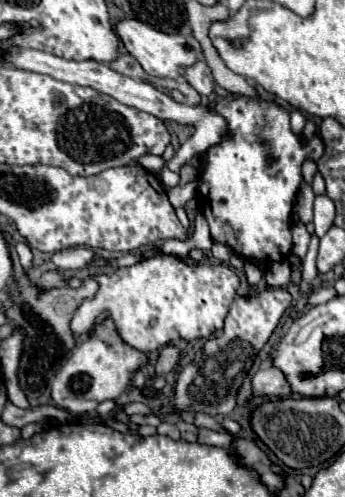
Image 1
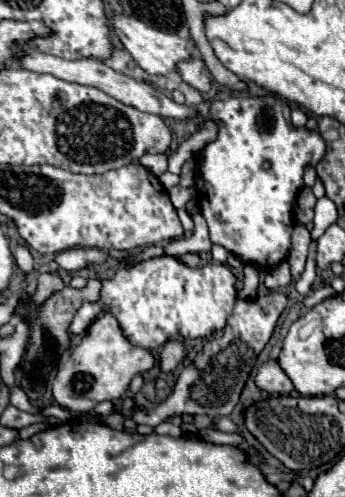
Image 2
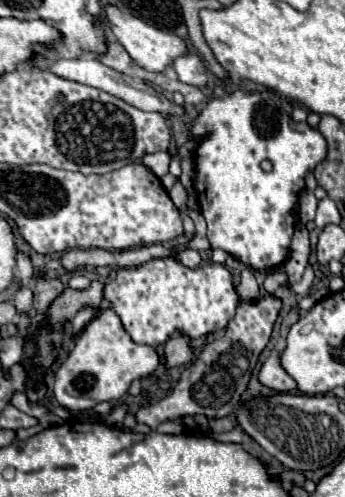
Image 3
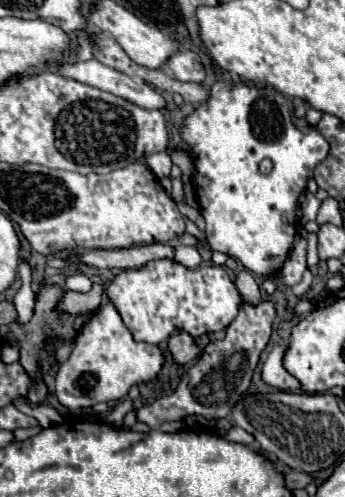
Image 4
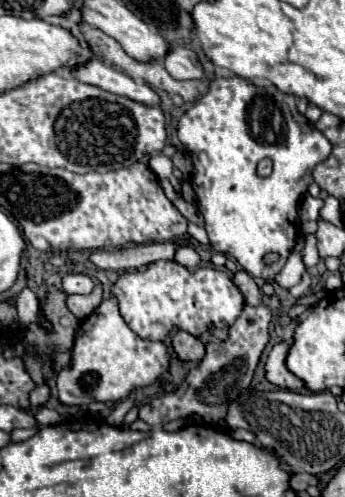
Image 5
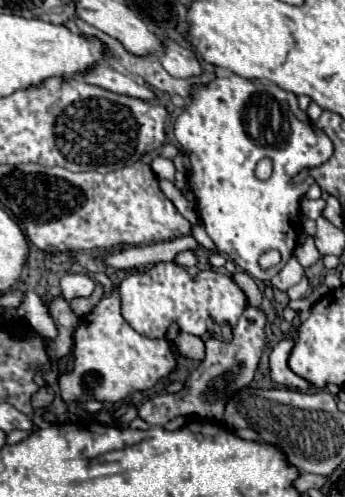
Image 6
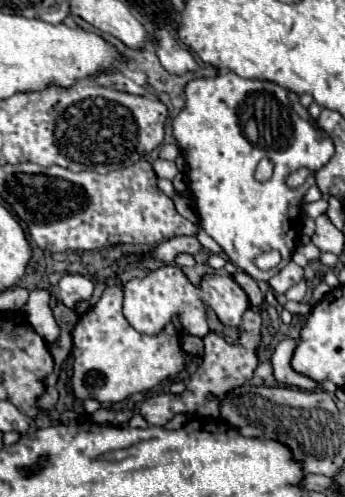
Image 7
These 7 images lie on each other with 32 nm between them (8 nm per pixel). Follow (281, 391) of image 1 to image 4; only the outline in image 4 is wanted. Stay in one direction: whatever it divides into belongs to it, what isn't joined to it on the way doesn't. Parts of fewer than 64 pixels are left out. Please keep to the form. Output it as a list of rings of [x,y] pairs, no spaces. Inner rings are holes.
[[[276,346],[270,352],[268,360],[262,366],[262,380],[282,392],[300,392],[300,382],[286,372],[286,368],[282,366],[282,356],[284,356],[282,346]]]

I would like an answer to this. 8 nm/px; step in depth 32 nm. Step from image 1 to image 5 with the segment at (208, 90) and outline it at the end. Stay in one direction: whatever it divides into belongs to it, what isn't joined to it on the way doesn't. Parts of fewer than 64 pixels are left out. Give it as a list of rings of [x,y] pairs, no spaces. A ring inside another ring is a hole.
[[[174,46],[168,52],[168,56],[164,58],[164,68],[176,80],[198,80],[204,76],[204,70],[196,52],[180,46]]]

